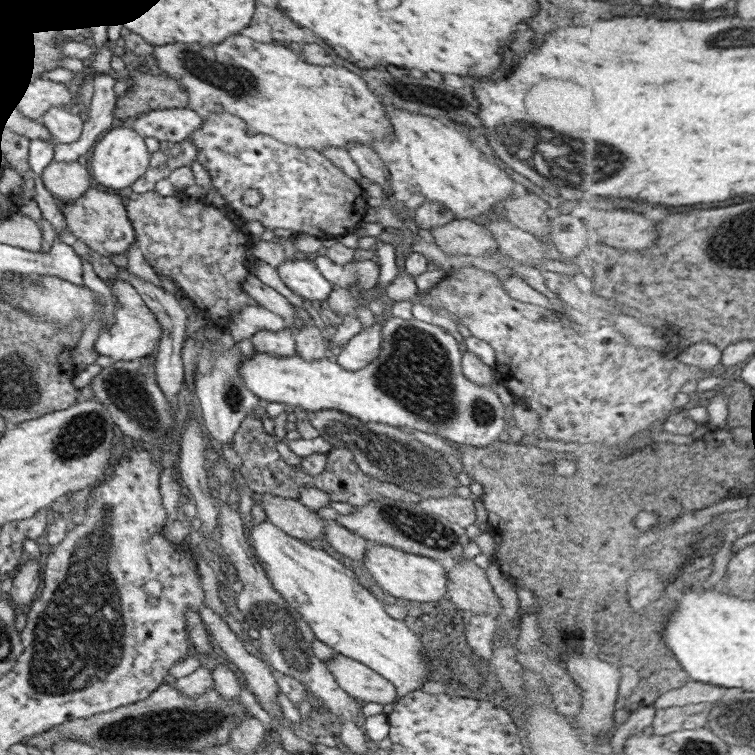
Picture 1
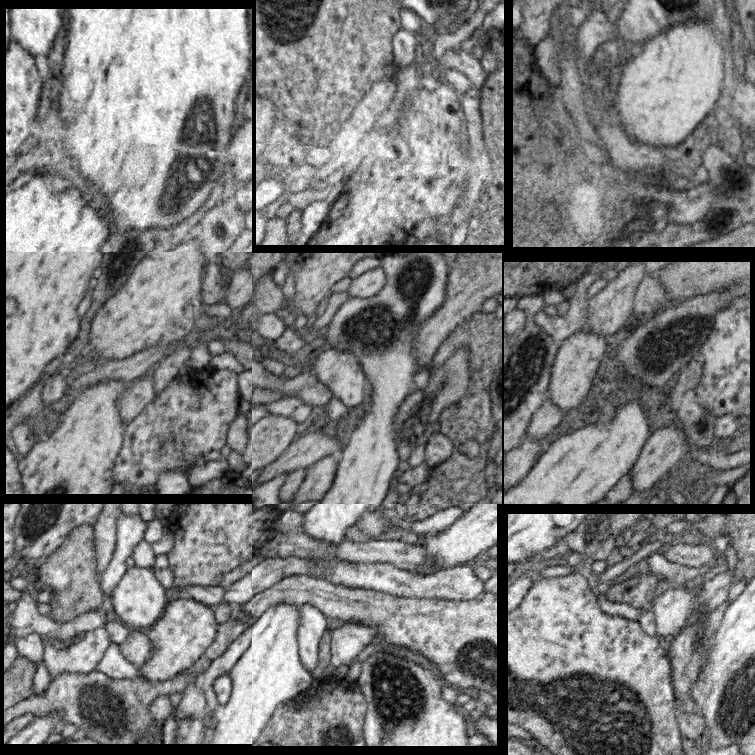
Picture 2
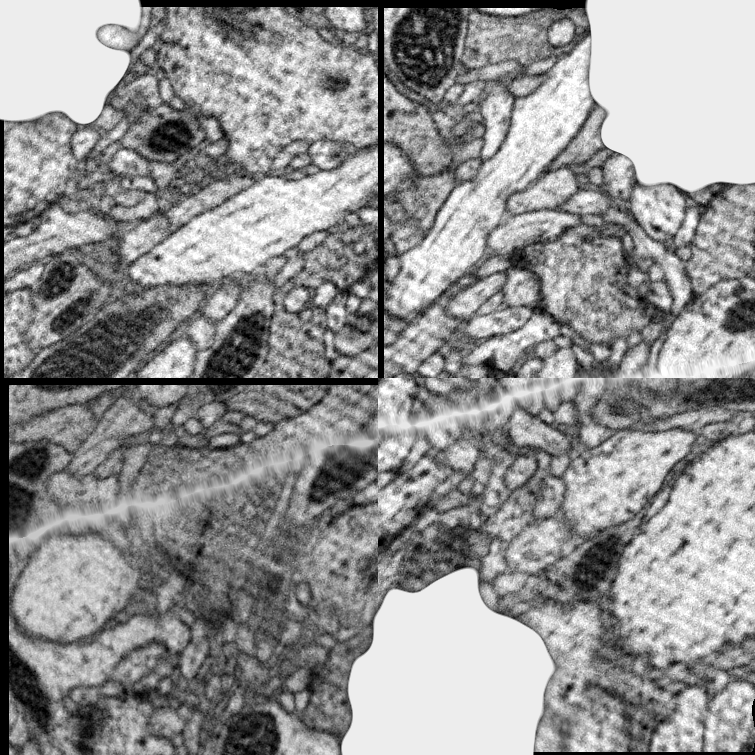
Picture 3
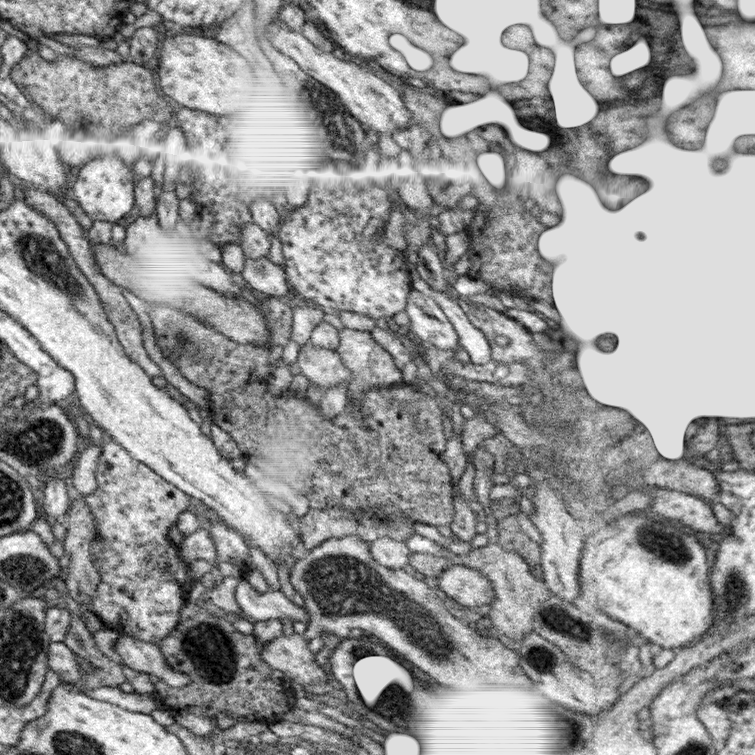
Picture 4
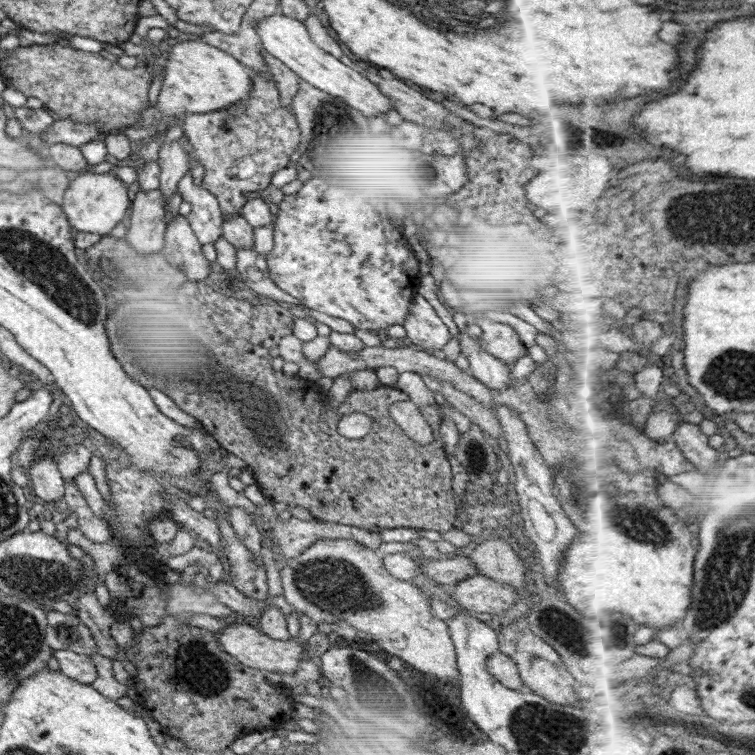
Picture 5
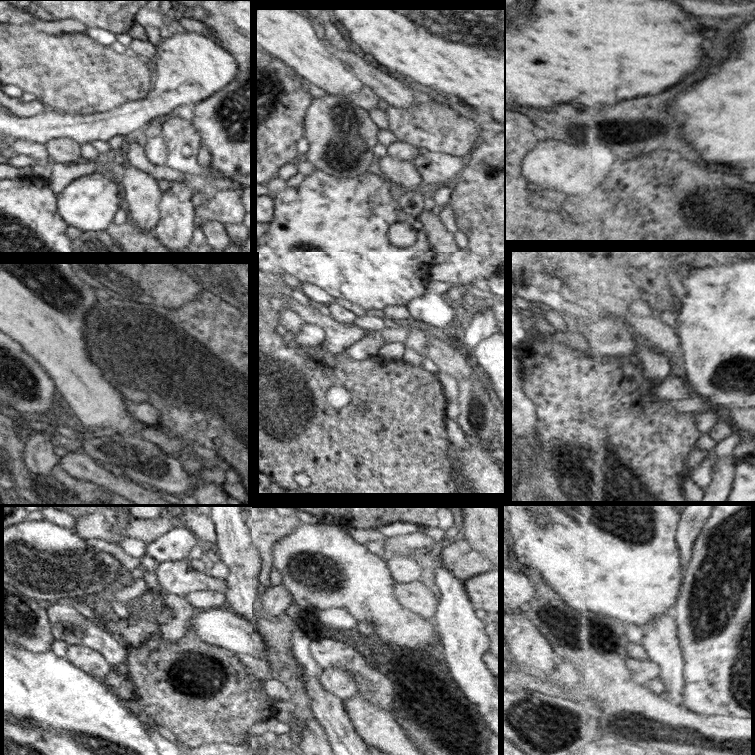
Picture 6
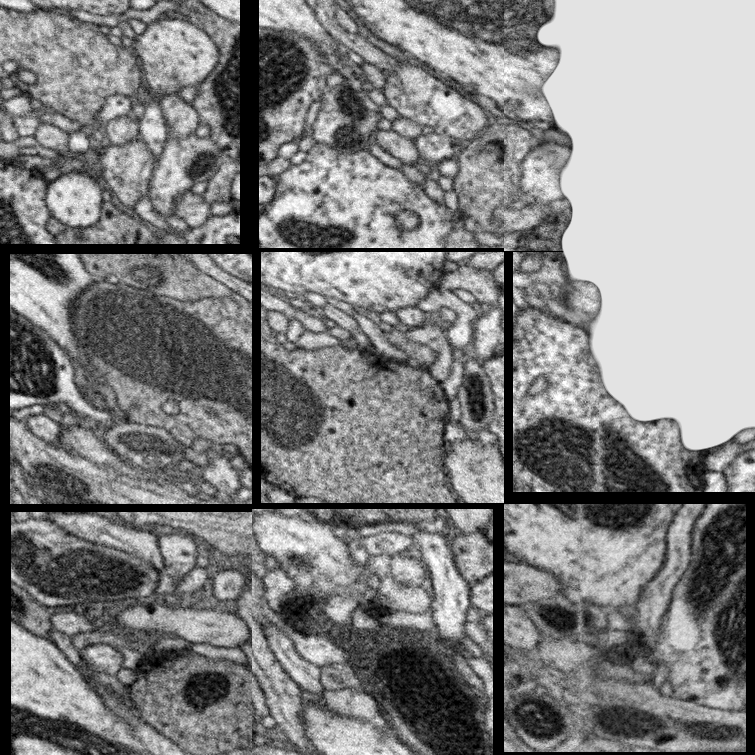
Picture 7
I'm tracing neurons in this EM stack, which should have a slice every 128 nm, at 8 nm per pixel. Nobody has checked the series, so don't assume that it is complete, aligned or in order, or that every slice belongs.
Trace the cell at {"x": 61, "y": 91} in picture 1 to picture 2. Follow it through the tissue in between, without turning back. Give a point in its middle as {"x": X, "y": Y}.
{"x": 114, "y": 711}

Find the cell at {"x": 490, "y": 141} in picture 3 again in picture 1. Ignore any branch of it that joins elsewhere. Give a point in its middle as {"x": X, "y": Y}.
{"x": 136, "y": 333}

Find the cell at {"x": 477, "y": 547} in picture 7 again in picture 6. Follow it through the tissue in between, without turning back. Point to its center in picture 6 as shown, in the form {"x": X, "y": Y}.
{"x": 462, "y": 559}

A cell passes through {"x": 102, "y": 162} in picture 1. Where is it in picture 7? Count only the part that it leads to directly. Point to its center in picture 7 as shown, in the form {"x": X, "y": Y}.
{"x": 76, "y": 201}

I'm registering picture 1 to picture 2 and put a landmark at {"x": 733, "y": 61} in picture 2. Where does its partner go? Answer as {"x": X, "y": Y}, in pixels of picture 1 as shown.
{"x": 730, "y": 682}

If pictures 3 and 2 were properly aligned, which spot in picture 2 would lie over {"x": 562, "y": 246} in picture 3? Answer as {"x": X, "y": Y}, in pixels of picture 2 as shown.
{"x": 231, "y": 544}

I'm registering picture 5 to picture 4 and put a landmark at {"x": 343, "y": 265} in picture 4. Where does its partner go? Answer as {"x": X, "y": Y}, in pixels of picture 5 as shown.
{"x": 339, "y": 272}

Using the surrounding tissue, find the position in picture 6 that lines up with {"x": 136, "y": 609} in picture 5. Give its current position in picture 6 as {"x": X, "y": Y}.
{"x": 138, "y": 605}

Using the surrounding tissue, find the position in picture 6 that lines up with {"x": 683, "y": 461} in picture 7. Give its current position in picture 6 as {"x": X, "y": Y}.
{"x": 682, "y": 470}

